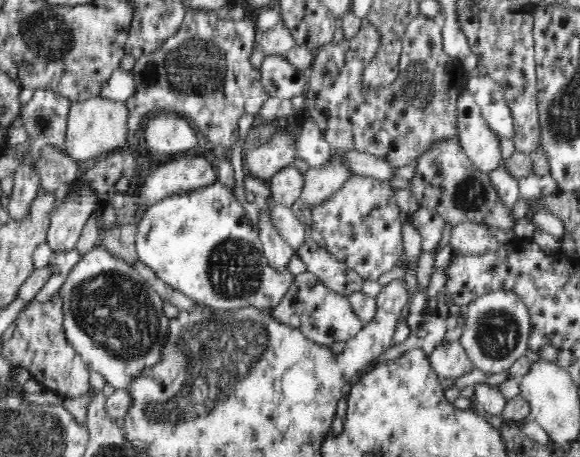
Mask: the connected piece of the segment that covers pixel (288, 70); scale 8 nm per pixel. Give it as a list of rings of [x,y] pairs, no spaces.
[[[265,56],[259,70],[259,82],[267,97],[291,100],[305,95],[308,71],[291,65],[284,56]]]

